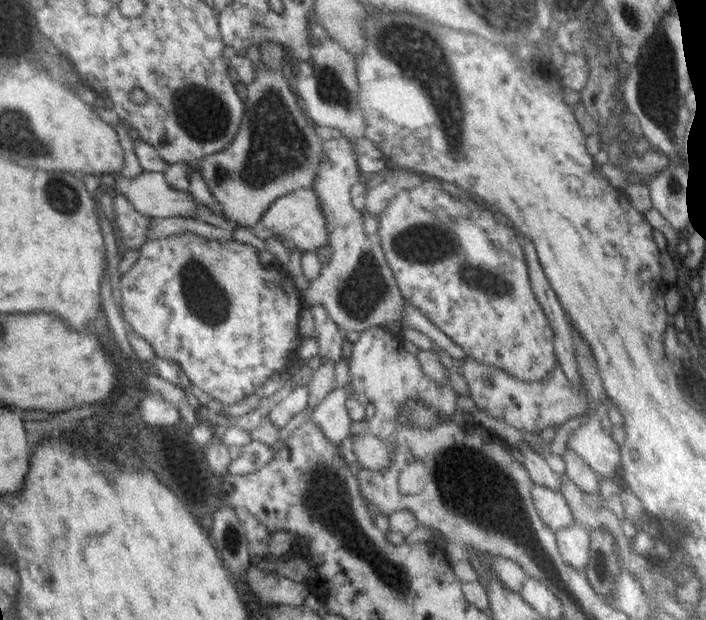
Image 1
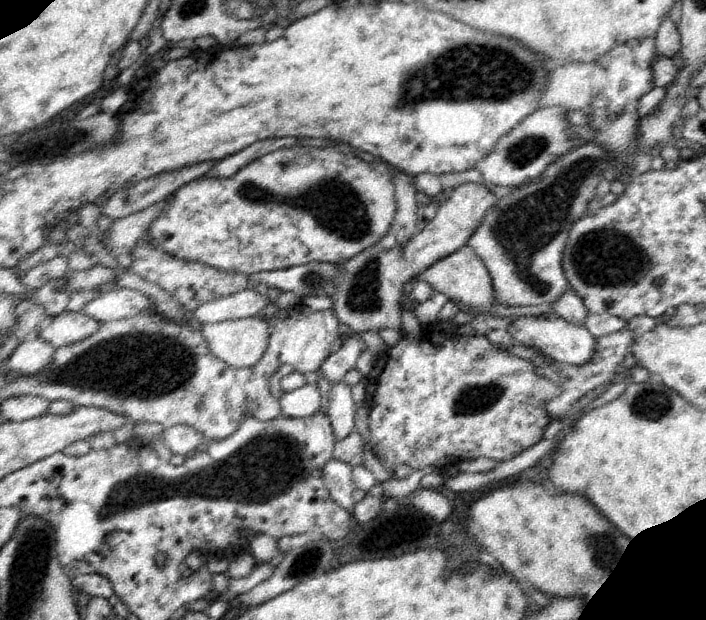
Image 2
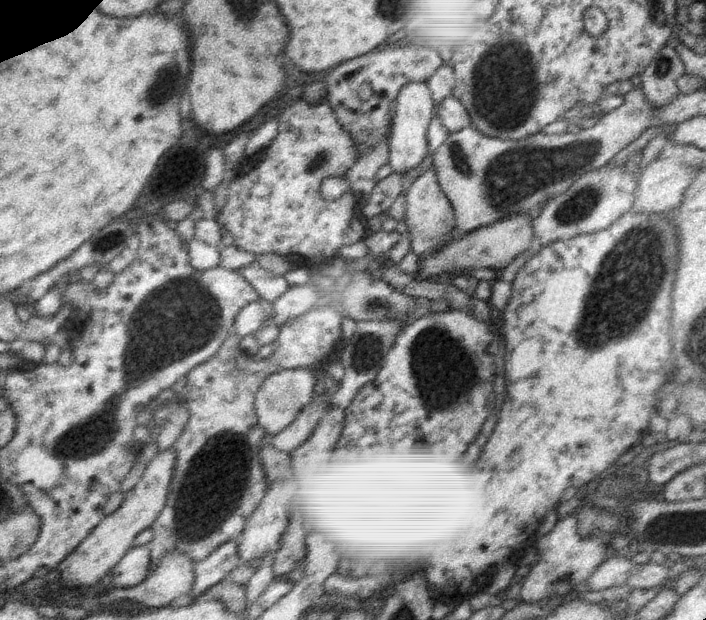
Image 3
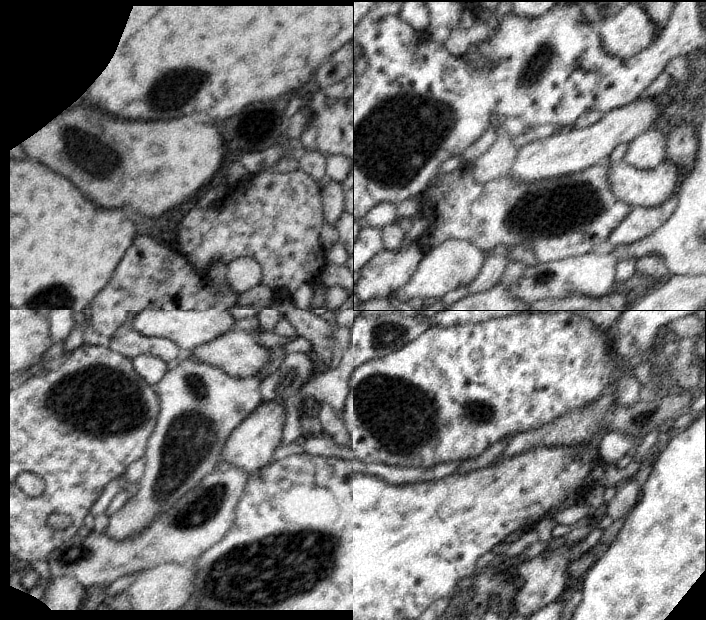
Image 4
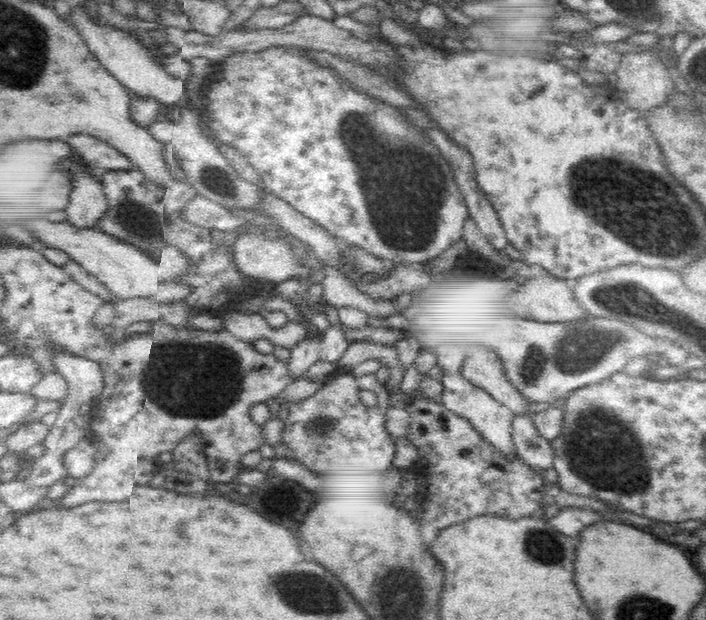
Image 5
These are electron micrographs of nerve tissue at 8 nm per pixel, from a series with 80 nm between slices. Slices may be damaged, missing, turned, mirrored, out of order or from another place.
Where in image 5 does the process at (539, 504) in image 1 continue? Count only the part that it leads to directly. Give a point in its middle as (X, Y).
(94, 152)

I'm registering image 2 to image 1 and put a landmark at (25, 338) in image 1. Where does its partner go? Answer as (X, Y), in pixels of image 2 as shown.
(585, 541)

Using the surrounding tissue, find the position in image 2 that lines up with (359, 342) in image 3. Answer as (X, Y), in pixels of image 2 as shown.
(326, 290)

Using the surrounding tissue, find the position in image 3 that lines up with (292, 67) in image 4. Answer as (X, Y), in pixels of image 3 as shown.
(122, 192)

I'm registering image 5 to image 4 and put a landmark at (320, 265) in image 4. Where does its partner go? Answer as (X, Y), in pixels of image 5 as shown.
(341, 366)

